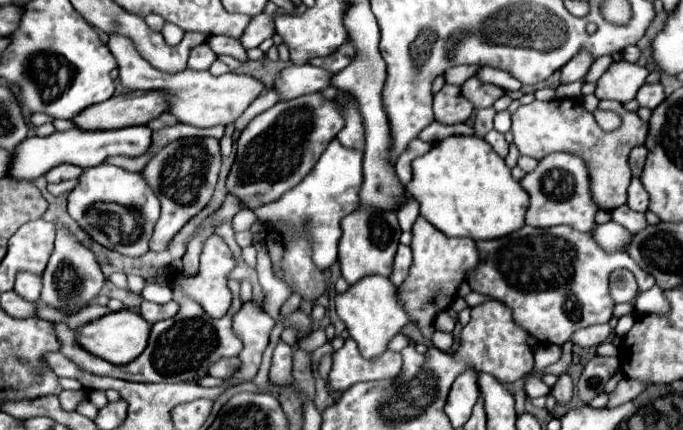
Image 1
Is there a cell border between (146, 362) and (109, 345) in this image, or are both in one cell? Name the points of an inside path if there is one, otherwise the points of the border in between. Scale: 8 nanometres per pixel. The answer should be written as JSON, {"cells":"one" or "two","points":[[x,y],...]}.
{"cells":"two","points":[[76,330],[77,343],[85,351],[91,352],[91,355],[107,360],[113,365],[126,365],[139,357],[146,349],[152,324]]}

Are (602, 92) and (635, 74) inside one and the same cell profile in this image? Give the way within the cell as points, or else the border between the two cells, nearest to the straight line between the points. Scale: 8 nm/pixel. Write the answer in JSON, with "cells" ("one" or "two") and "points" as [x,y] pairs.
{"cells":"one","points":[[619,85]]}

